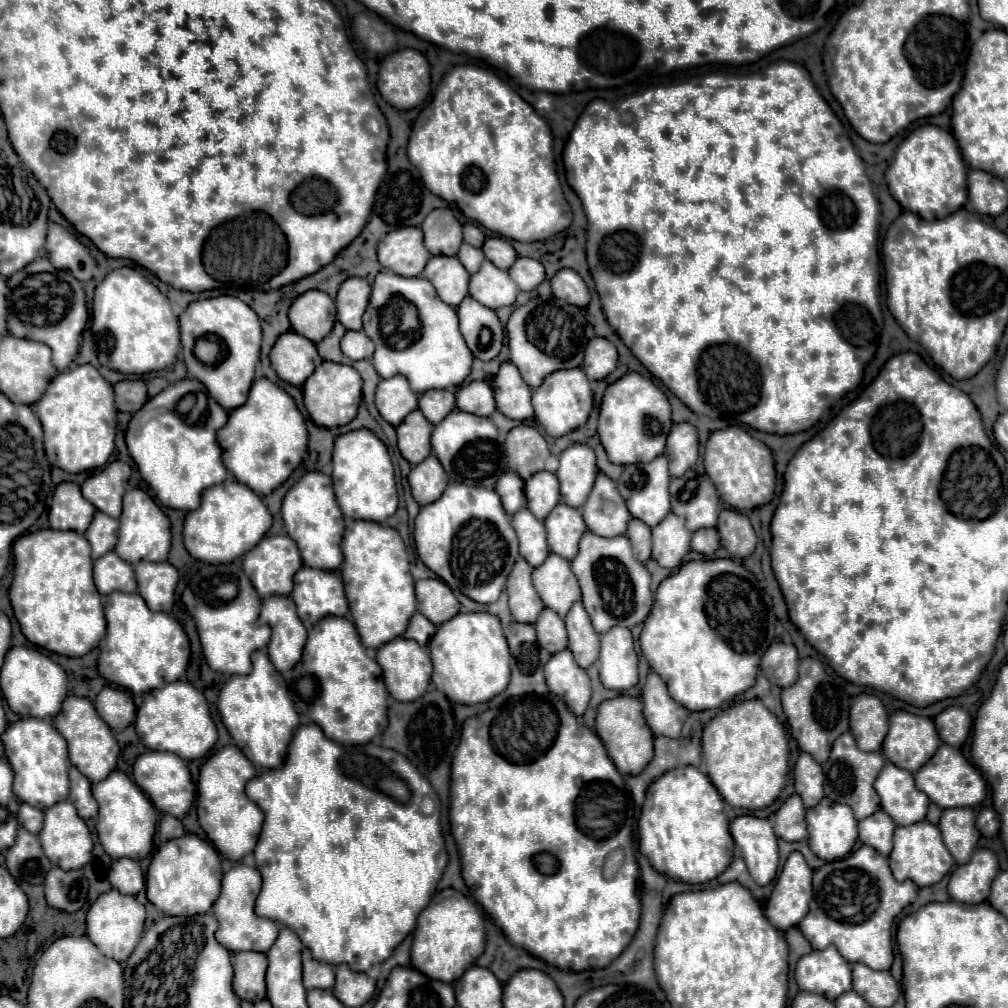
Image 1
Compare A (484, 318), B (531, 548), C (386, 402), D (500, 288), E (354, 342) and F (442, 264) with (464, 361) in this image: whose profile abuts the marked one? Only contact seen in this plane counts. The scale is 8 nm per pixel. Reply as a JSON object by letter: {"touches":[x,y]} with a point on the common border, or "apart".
{"A":{"touches":[463,336]},"B":"apart","C":{"touches":[405,379]},"D":"apart","E":{"touches":[372,340]},"F":{"touches":[437,294]}}

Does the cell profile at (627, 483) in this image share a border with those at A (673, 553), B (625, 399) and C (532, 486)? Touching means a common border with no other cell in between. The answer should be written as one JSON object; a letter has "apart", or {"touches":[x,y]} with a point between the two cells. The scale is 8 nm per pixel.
{"A":{"touches":[661,520]},"B":{"touches":[644,462]},"C":"apart"}

